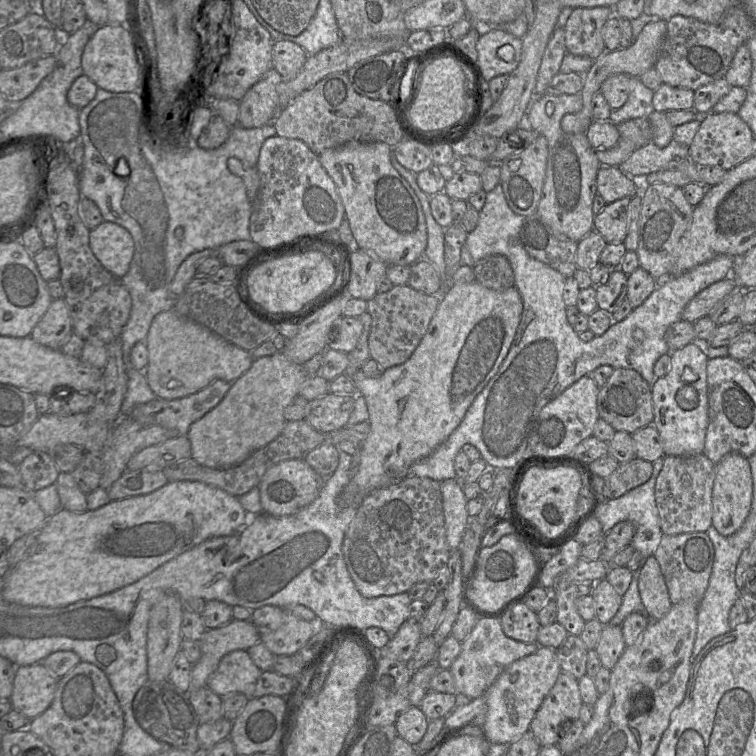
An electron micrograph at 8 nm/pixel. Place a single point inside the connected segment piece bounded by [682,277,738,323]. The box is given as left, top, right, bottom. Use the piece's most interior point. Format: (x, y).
(700, 305)

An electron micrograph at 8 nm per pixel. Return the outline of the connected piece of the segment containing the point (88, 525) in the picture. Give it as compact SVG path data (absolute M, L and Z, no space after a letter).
M188 480L169 481L149 494L112 500L96 510L73 512L61 508L36 533L34 552L10 567L2 577L2 596L22 606L51 608L102 596L140 580L209 538L234 535L245 524L246 513L238 497L203 482Z

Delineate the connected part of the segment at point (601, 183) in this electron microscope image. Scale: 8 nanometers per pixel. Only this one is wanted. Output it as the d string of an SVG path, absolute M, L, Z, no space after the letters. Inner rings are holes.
M601 166L596 179L597 194L606 204L641 192L641 182L620 170L618 166Z

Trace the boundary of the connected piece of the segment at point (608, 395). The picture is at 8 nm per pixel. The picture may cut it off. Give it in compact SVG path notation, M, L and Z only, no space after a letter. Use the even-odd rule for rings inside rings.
M615 368L607 382L600 387L597 396L599 418L605 420L616 431L629 434L652 425L654 419L651 386L635 370Z

